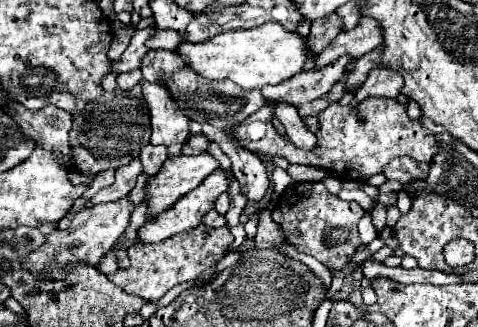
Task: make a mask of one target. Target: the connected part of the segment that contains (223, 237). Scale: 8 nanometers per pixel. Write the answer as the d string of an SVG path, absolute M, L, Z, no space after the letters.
M199 224L193 230L175 234L159 244L135 244L129 248L129 270L117 270L107 277L111 282L123 288L125 292L139 296L143 300L159 300L165 292L169 292L173 286L181 282L195 280L203 270L215 266L223 256L227 246L233 242L233 236L227 226L223 228L211 228L205 224Z

